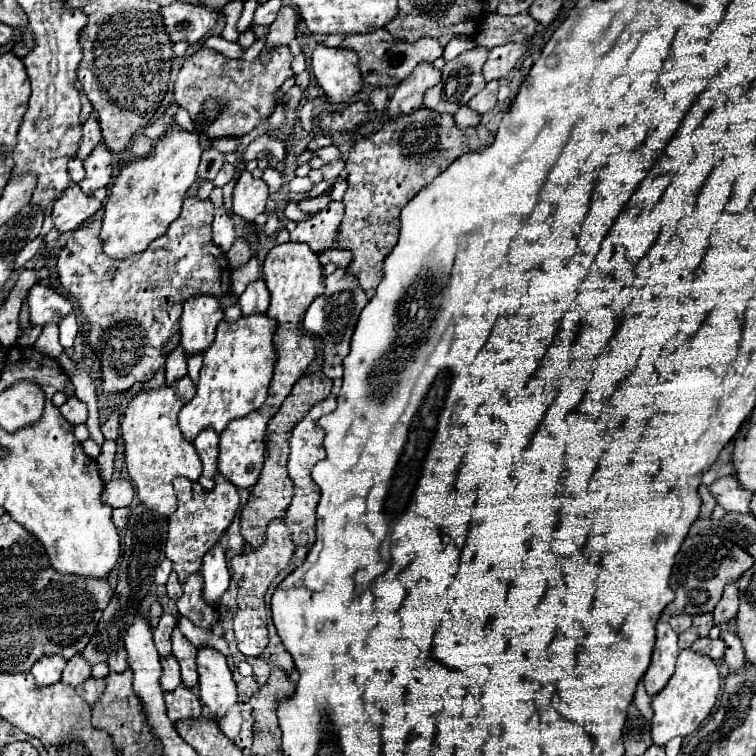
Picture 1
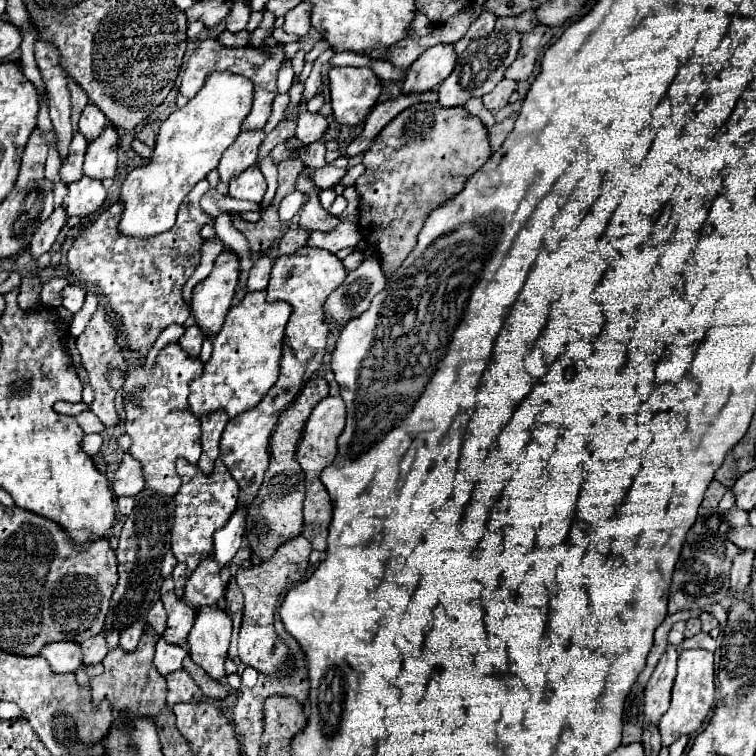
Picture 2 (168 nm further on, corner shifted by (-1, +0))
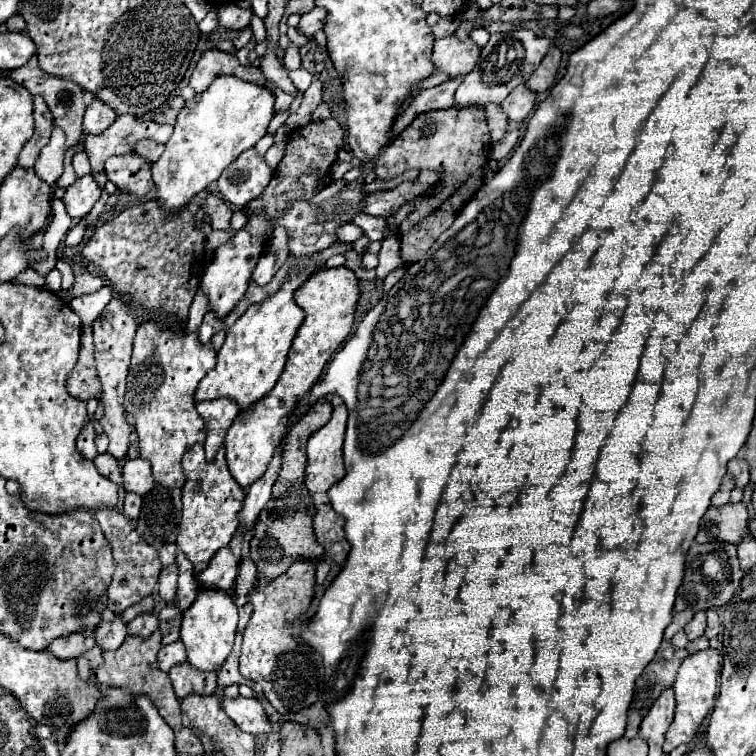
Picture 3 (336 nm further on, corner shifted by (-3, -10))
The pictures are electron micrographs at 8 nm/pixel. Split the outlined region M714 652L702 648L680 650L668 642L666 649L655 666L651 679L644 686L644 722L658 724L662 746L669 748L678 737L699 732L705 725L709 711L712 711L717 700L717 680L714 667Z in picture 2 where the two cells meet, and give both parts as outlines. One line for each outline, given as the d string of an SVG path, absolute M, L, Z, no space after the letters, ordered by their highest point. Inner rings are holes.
M668 642L655 666L651 679L644 686L645 724L659 724L662 715L669 710L679 655L679 647Z
M702 648L680 650L676 677L670 695L669 710L659 720L658 730L662 746L669 748L678 737L699 732L705 725L709 711L717 700L717 680L714 667L714 652Z

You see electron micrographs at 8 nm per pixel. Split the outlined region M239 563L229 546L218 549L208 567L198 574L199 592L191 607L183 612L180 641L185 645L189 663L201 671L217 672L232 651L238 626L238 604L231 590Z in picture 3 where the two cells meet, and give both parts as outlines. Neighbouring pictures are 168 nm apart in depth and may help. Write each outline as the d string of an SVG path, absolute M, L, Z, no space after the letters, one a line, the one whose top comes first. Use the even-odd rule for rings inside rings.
M229 546L218 549L208 567L198 574L200 586L231 592L238 576L239 563Z
M199 586L195 601L183 612L180 630L189 663L201 671L217 672L232 651L237 626L238 604L232 593Z

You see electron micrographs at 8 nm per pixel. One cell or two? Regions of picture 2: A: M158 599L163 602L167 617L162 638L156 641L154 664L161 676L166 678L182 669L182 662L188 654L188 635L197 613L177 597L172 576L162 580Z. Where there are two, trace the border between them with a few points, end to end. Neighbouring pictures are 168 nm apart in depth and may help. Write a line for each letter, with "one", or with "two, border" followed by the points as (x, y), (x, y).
A: two, border (161, 639), (166, 640), (170, 644), (179, 644), (186, 647)

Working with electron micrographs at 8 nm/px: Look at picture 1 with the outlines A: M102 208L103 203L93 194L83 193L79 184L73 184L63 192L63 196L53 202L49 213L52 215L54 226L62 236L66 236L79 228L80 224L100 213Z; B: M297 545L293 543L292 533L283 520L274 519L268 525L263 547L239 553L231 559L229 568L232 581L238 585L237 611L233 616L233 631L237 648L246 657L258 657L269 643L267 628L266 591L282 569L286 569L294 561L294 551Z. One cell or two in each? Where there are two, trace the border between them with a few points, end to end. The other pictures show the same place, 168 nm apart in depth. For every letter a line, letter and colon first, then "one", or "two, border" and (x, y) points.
A: one
B: one

